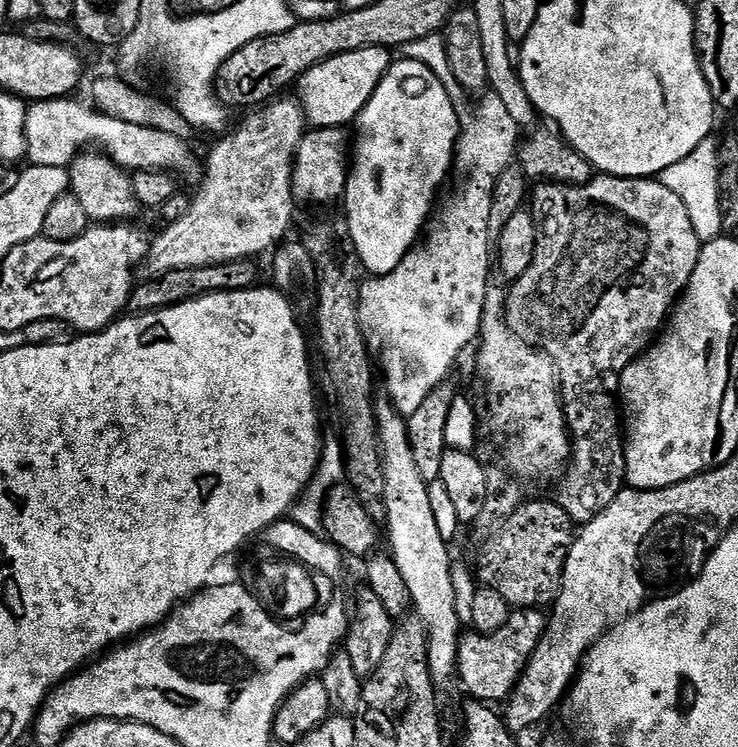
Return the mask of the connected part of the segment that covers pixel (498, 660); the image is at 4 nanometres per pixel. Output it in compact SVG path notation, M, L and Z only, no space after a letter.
M516 610L497 632L465 635L456 654L458 680L464 683L471 699L476 702L507 701L520 677L524 666L534 654L538 642L548 628L548 616L540 610Z

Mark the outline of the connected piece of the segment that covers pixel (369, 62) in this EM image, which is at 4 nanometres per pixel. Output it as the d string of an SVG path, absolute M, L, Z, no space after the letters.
M363 48L350 50L350 54L338 54L306 70L294 88L295 99L304 110L305 121L313 129L343 129L344 124L351 125L368 105L374 90L378 90L382 78L393 63L393 53L387 48Z

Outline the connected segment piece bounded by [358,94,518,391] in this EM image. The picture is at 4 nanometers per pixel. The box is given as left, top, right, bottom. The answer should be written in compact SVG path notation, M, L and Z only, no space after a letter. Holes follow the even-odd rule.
M484 94L479 97L480 100L476 104L476 109L473 110L462 124L462 131L459 141L456 146L456 154L454 157L454 174L456 172L456 193L452 196L452 201L444 208L444 217L440 220L440 225L432 232L432 237L423 246L417 247L415 250L408 253L408 256L403 262L395 268L390 274L385 276L372 276L363 285L358 288L358 315L360 318L360 328L364 331L364 339L368 341L369 345L376 346L380 344L380 360L384 363L384 376L388 381L386 382L389 389L393 387L401 387L408 385L409 391L413 391L417 384L430 386L433 382L444 382L449 379L448 371L456 364L456 359L463 354L464 348L473 347L474 341L480 334L480 323L484 317L484 301L486 295L489 293L488 289L488 248L490 252L490 240L488 244L488 231L490 225L488 219L490 218L490 206L492 205L492 195L496 189L498 178L504 173L508 166L504 160L513 163L514 157L518 152L518 143L516 144L516 122L517 117L513 115L510 110L506 110L505 103L500 97L493 94ZM412 368L416 368L416 378L408 376L412 372Z

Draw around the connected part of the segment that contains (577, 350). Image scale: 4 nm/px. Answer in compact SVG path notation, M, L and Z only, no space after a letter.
M596 174L584 184L566 185L542 182L536 187L533 189L532 199L534 198L534 204L537 208L535 211L540 217L541 232L536 245L536 257L530 266L530 270L526 270L526 274L519 276L509 287L512 289L508 292L508 300L506 296L504 318L508 321L508 328L513 336L516 336L523 344L539 348L556 365L558 387L562 393L562 407L566 413L572 442L571 464L566 475L559 481L561 484L558 502L562 506L562 510L566 510L566 514L571 520L577 525L583 526L598 514L602 514L602 510L606 510L606 506L610 506L610 502L614 502L616 495L623 492L626 487L626 473L624 471L625 437L622 435L622 420L617 409L616 412L612 409L611 398L604 396L604 380L610 379L611 376L613 379L619 374L630 361L635 360L648 347L653 337L663 329L666 317L671 313L678 297L687 288L688 279L694 274L694 266L698 266L702 243L698 234L695 233L694 226L691 225L688 210L682 200L666 189L659 179Z

